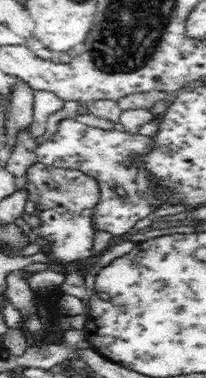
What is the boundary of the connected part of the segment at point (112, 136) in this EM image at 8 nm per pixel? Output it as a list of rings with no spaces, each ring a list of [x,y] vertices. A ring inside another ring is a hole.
[[[64,119],[57,124],[57,130],[49,138],[38,144],[35,153],[39,164],[48,167],[72,169],[83,172],[85,175],[96,179],[98,189],[100,189],[100,200],[92,208],[92,221],[94,221],[94,230],[109,232],[115,237],[126,235],[132,231],[134,224],[142,218],[146,218],[161,206],[160,195],[174,196],[174,190],[169,190],[167,184],[161,184],[161,180],[147,169],[143,164],[143,158],[153,149],[155,142],[152,137],[126,133],[120,129],[100,129],[92,128],[80,124],[75,119]],[[116,188],[124,188],[126,195],[119,196]]]

